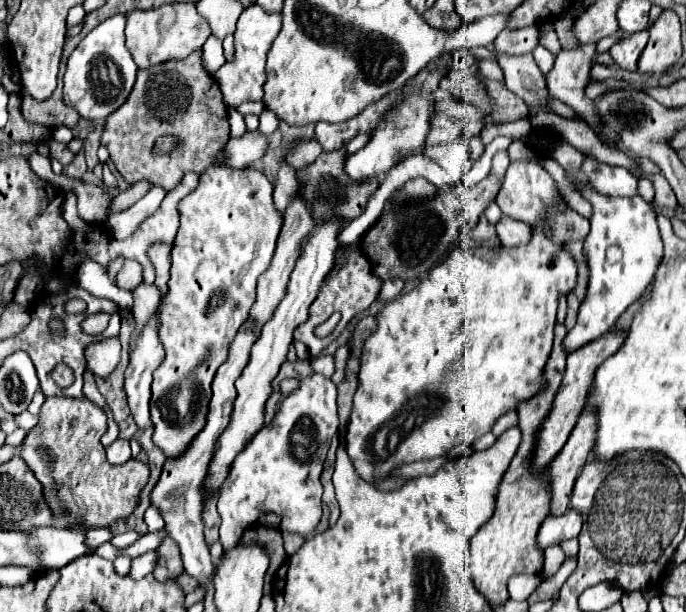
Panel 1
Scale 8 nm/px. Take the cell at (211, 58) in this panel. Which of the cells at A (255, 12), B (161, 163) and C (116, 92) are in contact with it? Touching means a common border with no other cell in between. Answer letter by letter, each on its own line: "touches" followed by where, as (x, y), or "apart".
A: touches (218, 69)
B: touches (203, 67)
C: apart

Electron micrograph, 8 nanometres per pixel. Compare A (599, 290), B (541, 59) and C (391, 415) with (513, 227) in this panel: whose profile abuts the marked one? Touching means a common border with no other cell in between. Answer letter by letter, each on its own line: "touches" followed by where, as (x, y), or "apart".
A: apart
B: apart
C: touches (520, 243)

